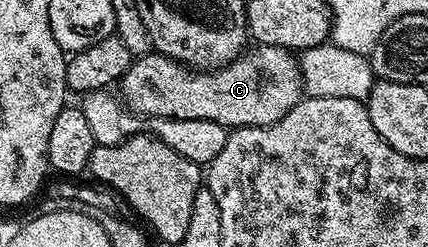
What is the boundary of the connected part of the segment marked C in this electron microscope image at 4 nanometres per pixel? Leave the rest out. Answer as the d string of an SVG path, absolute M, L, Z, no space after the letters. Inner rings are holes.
M262 45L245 49L230 64L207 72L149 52L133 60L118 83L120 101L141 119L214 120L226 128L274 124L300 103L304 93L297 55L277 46Z

